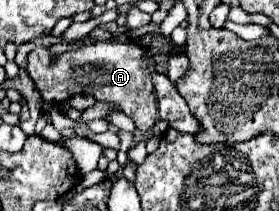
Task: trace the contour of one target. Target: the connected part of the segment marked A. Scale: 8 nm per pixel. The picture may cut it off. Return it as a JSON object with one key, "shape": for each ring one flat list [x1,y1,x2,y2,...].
{"shape":[[96,42,64,54,50,54,48,46,38,46,28,54,28,72,40,90,42,98,50,104,60,104,76,94,94,96,116,104,126,116,136,122,140,132,146,132,158,120,158,106,150,76,142,72,142,48,136,42]]}

